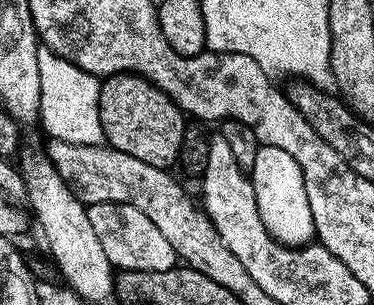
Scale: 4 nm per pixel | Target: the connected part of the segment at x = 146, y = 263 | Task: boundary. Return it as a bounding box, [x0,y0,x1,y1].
[87,204,177,272]

